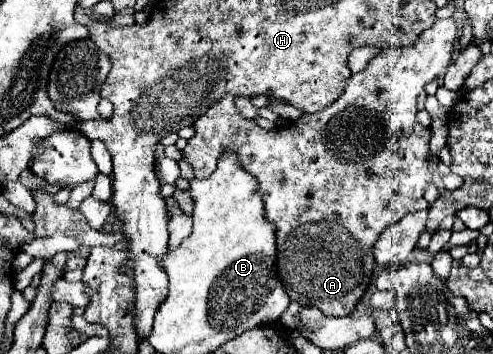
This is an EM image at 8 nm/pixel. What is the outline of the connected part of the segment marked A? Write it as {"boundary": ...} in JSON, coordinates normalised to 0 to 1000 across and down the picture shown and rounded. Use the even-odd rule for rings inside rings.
{"boundary":[[[921,51],[884,56],[884,68],[860,85],[832,130],[783,136],[751,169],[738,203],[714,209],[698,266],[682,288],[552,373],[540,373],[515,339],[491,333],[471,266],[426,299],[418,322],[394,345],[398,384],[381,395],[369,429],[373,452],[394,480],[394,503],[422,503],[442,446],[458,429],[479,429],[491,475],[523,503],[540,610],[560,638],[564,780],[588,847],[609,864],[625,853],[625,864],[641,864],[661,893],[706,893],[751,802],[759,763],[755,701],[771,655],[828,599],[870,593],[860,542],[876,520],[876,463],[868,452],[876,373],[844,339],[844,277],[872,226],[897,215],[909,192],[925,141],[925,102],[929,68]]]}

